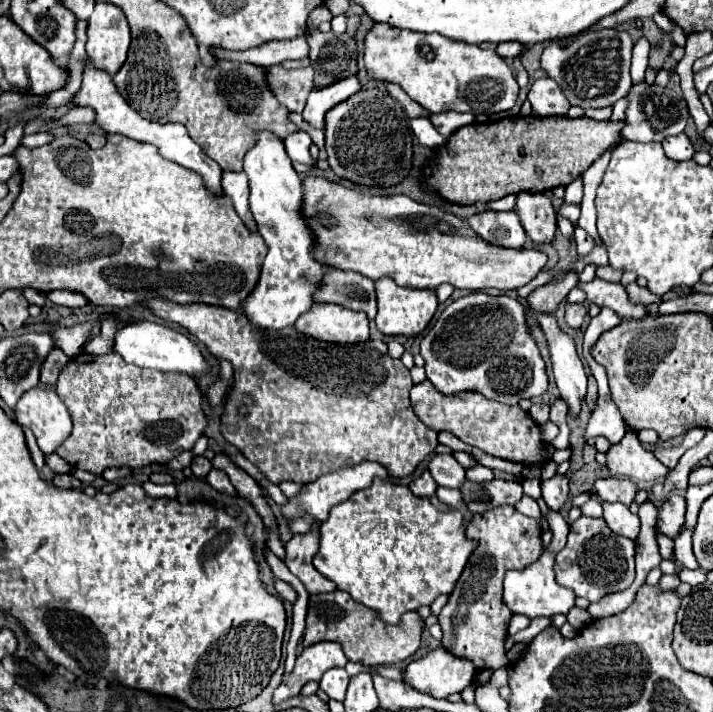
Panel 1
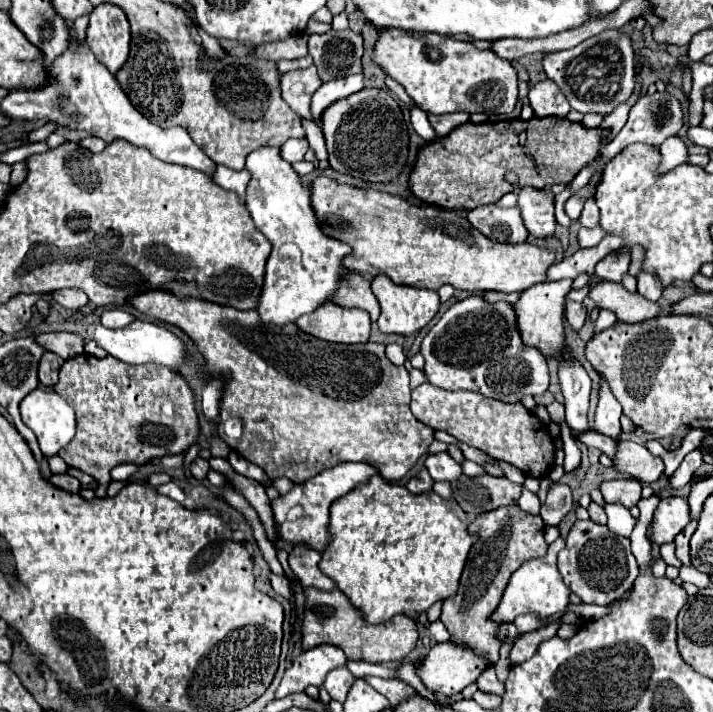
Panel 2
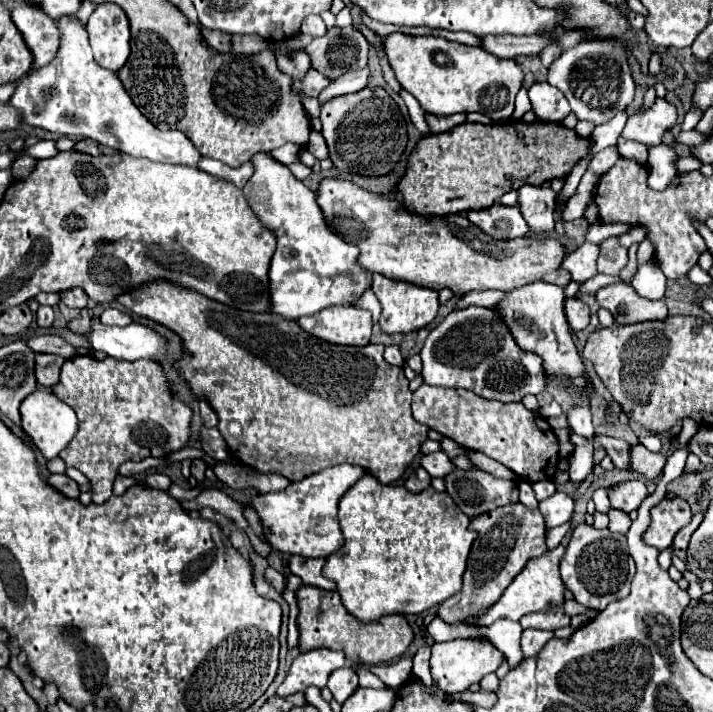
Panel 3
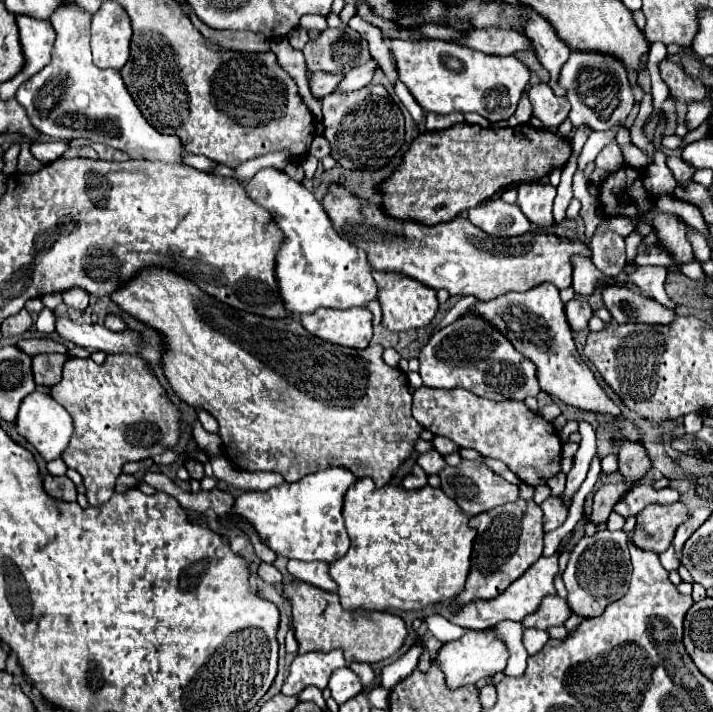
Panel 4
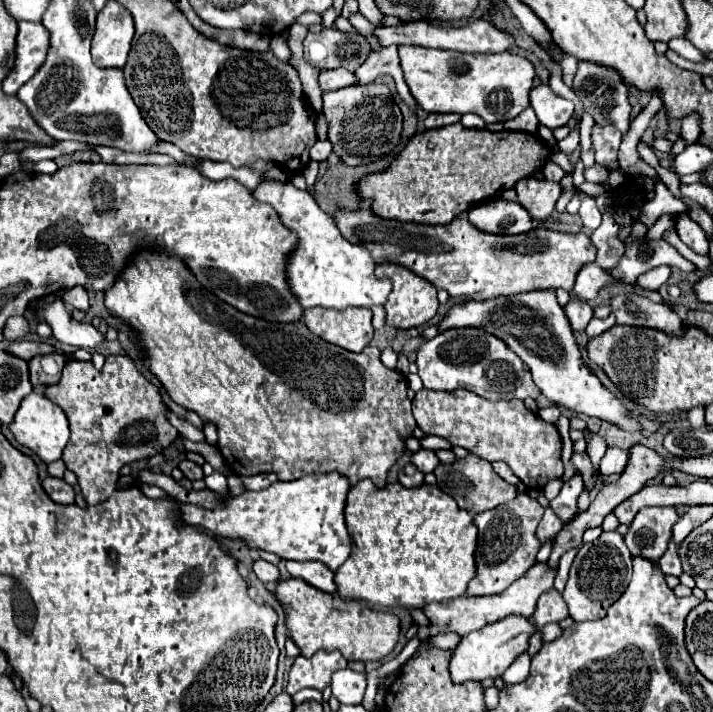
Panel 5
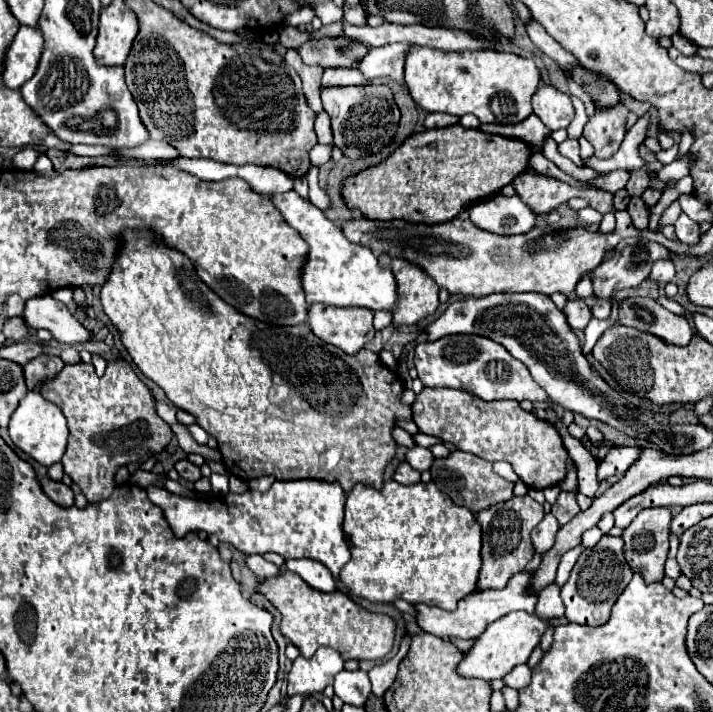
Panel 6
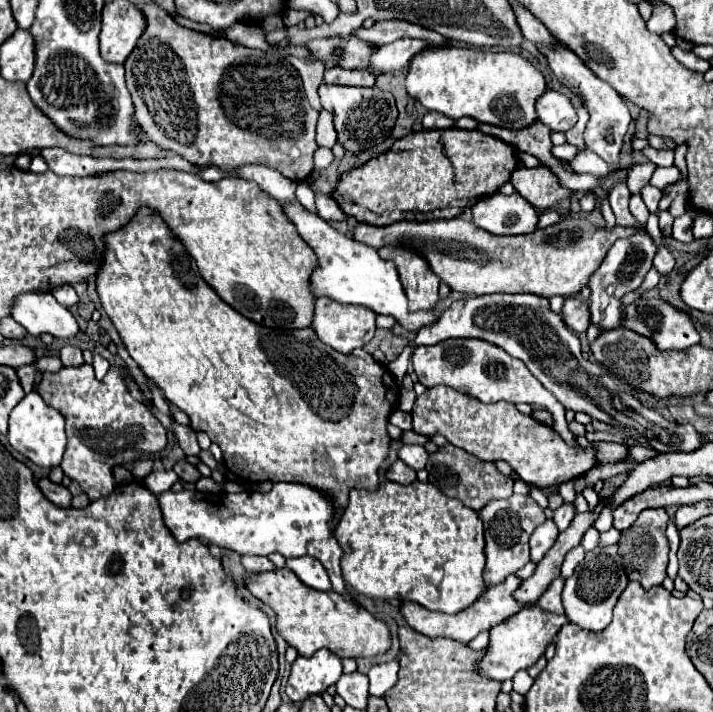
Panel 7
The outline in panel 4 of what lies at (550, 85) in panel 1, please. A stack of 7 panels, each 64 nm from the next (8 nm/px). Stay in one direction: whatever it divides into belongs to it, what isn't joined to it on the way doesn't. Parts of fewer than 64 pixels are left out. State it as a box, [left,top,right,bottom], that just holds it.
[528,84,570,128]

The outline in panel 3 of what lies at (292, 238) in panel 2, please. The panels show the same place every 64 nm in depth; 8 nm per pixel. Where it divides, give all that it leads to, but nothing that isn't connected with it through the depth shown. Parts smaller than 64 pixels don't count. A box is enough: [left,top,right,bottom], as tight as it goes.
[244,154,372,320]

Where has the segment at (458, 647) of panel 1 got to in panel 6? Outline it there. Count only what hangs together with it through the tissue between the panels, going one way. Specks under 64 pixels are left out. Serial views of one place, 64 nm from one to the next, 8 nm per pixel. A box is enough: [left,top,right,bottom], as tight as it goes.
[478,496,544,590]

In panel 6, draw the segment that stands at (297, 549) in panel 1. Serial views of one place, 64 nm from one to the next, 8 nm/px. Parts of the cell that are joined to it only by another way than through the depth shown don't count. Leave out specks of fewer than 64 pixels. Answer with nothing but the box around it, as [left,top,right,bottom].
[286,558,334,592]

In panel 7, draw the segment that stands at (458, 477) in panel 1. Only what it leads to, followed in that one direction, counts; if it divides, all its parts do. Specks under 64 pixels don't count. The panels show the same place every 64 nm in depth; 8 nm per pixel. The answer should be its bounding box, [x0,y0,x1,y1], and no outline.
[398,446,428,470]

